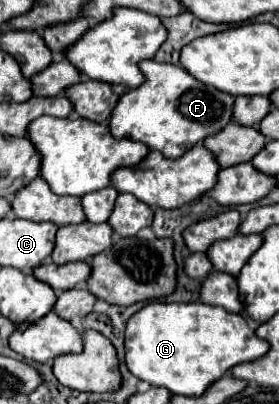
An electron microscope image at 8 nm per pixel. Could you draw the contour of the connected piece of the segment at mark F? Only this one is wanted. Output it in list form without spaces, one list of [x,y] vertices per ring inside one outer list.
[[[149,59],[141,61],[139,69],[143,71],[145,81],[123,93],[111,113],[109,129],[115,139],[141,141],[149,149],[157,149],[165,157],[177,159],[197,141],[221,131],[231,121],[233,95],[199,83],[179,65]]]

